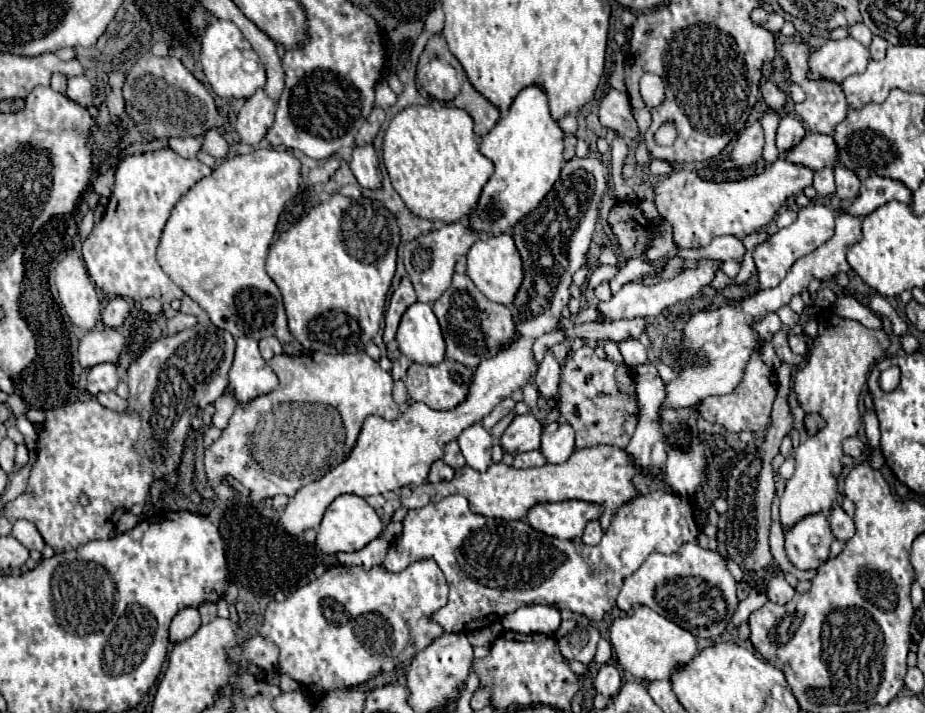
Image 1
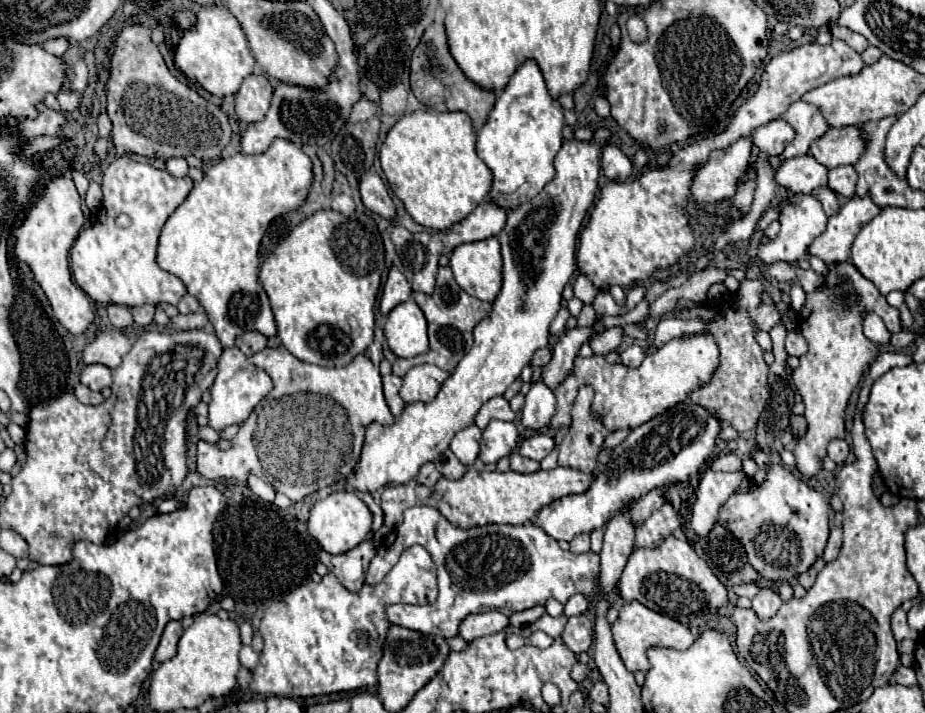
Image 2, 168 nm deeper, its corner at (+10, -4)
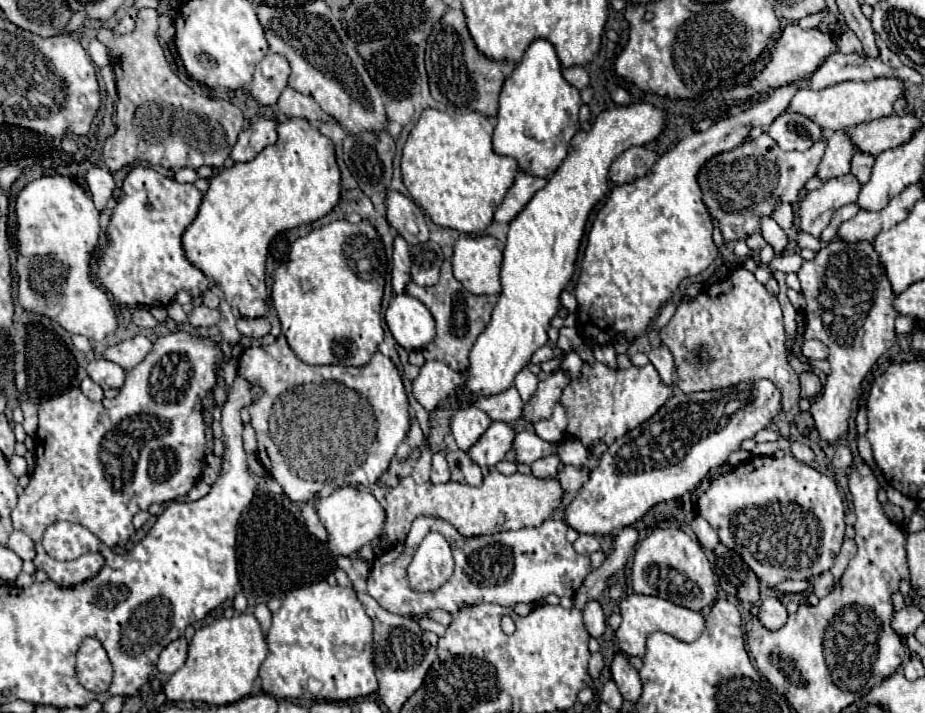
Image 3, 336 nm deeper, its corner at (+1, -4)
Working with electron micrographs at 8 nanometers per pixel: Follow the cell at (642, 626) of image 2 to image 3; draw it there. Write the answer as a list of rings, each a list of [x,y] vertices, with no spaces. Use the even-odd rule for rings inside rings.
[[[629,595],[625,599],[621,599],[619,603],[619,609],[621,609],[621,625],[619,629],[615,631],[617,635],[617,643],[621,647],[621,651],[625,651],[627,655],[631,657],[643,657],[645,653],[645,643],[647,643],[647,637],[655,631],[661,631],[661,633],[669,633],[673,637],[679,637],[679,641],[685,641],[685,643],[691,643],[695,641],[703,629],[705,629],[705,619],[701,617],[701,613],[695,613],[695,611],[689,611],[685,607],[679,607],[671,601],[665,601],[665,599],[659,599],[659,597],[649,597],[649,595]]]

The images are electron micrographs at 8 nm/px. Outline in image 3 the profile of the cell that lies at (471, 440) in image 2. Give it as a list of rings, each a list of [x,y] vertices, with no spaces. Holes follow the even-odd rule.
[[[473,405],[467,409],[459,409],[455,413],[451,421],[451,431],[459,449],[469,451],[479,441],[479,437],[487,431],[489,425],[491,425],[491,419]]]

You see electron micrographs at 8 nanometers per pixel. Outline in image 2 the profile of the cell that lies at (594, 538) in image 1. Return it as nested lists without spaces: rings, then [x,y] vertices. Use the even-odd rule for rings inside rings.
[[[582,533],[582,535],[574,537],[570,541],[570,551],[572,553],[586,553],[586,551],[590,551],[590,535]]]

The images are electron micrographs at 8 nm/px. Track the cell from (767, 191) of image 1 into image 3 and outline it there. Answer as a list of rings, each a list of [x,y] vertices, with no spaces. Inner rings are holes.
[[[835,131],[827,139],[827,149],[819,163],[817,177],[821,181],[829,181],[831,177],[843,177],[843,173],[849,173],[849,161],[853,157],[853,153],[855,153],[855,149],[849,141],[847,131]]]

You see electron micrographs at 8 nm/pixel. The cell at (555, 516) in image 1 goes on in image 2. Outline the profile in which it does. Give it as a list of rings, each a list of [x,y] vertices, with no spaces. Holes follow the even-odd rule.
[[[692,401],[676,403],[662,415],[632,429],[630,435],[612,449],[610,463],[598,465],[588,491],[552,501],[544,509],[540,509],[534,525],[542,527],[550,537],[558,541],[572,541],[580,533],[602,529],[616,513],[630,509],[652,489],[664,489],[674,483],[688,481],[690,475],[696,475],[700,465],[704,465],[712,457],[720,431],[722,421],[708,409]]]

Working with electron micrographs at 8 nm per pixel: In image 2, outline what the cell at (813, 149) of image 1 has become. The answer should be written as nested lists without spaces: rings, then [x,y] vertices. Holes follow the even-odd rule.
[[[850,125],[840,129],[828,129],[812,147],[810,155],[818,157],[828,169],[838,165],[854,165],[864,155],[868,139],[864,139],[864,127]]]

